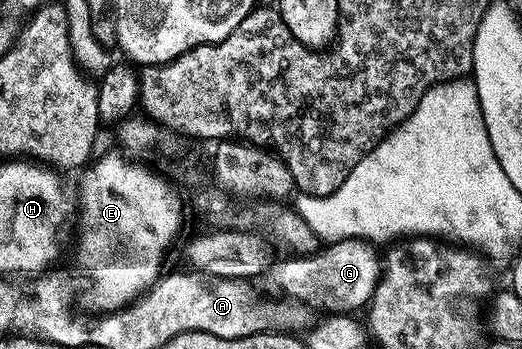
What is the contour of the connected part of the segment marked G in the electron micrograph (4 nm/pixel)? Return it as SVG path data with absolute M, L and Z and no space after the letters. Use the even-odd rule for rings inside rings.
M342 239L324 246L314 255L290 257L284 263L276 262L273 275L279 278L280 285L291 294L288 296L307 295L316 287L343 305L364 308L370 304L381 276L381 255L374 250L378 251L368 240Z

